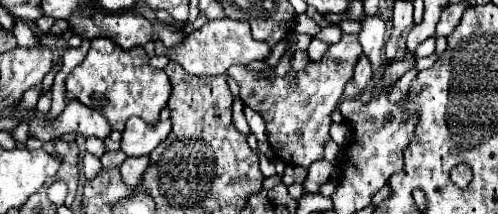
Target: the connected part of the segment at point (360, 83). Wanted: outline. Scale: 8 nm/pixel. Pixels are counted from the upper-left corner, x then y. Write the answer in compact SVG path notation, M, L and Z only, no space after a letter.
M364 56L360 58L360 62L356 64L354 70L354 78L346 84L344 88L344 98L358 98L360 92L372 82L372 68L368 64L368 60L364 60Z

